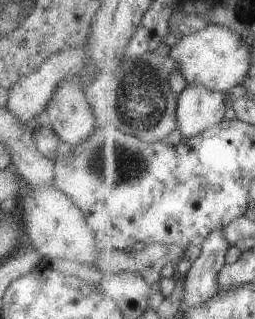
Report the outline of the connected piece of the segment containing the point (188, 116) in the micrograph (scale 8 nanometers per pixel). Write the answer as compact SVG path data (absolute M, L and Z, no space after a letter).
M190 85L182 91L178 100L178 127L180 142L186 141L209 126L218 125L224 120L230 98L224 91L210 91L204 85Z

